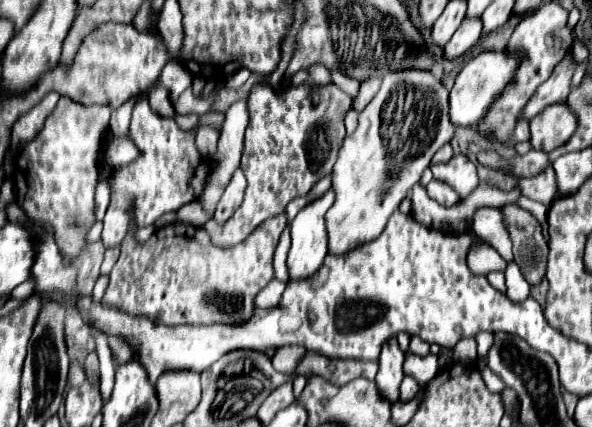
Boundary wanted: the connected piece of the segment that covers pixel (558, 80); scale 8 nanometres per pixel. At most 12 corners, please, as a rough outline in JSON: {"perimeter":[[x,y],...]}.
{"perimeter":[[570,52],[528,100],[522,120],[564,102],[574,64]]}

